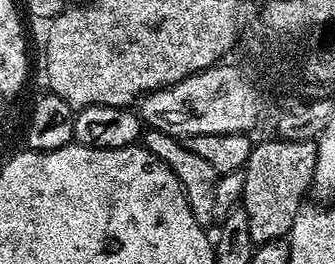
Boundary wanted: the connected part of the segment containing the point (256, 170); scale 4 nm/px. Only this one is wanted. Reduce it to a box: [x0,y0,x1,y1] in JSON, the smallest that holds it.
[240,137,317,245]

